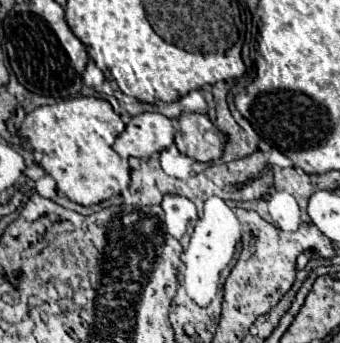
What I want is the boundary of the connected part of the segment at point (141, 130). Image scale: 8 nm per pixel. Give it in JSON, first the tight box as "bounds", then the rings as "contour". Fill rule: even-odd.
{"bounds":[114,113,174,157],"contour":[[[140,113],[116,137],[114,151],[120,157],[150,157],[174,143],[172,121],[160,113]]]}

